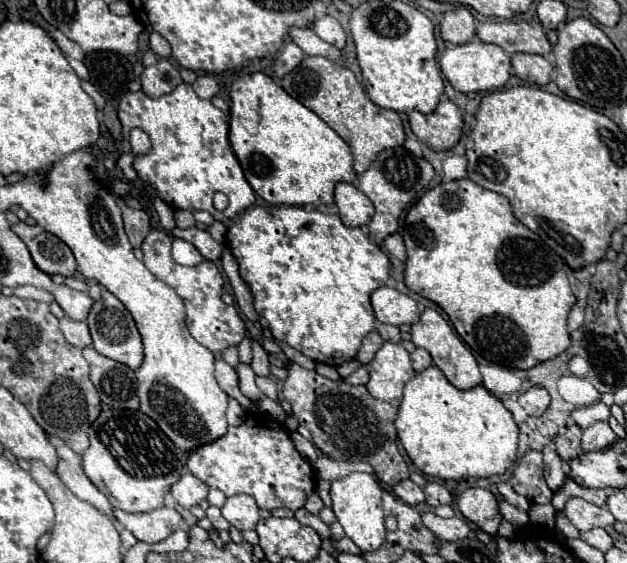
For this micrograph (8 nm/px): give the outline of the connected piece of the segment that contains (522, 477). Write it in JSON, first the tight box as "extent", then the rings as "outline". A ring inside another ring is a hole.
{"extent":[510,450,552,504],"outline":[[[530,450],[518,462],[518,466],[510,478],[510,486],[518,494],[524,494],[532,504],[548,504],[552,492],[546,486],[542,472],[544,472],[542,470],[542,454]]]}

